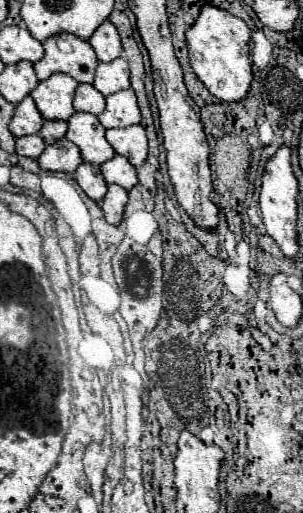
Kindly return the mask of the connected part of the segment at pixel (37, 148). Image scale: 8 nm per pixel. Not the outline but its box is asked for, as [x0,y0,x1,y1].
[16,134,46,158]

